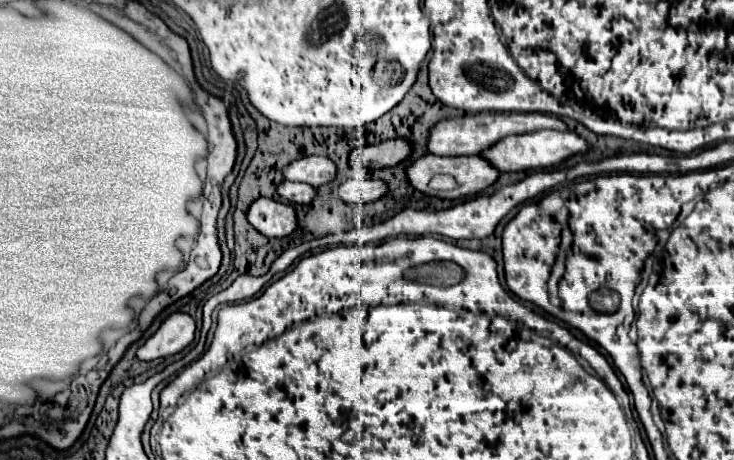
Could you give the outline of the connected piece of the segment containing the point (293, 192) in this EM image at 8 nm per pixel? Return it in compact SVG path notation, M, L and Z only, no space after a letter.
M284 181L280 187L278 187L278 195L284 197L288 203L296 205L310 205L316 197L316 189L312 185L306 185L306 183L294 183L294 181Z

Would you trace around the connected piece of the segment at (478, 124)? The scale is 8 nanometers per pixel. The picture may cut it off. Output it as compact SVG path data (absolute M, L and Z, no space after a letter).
M476 113L476 115L466 115L466 117L454 117L454 119L442 119L436 123L430 131L430 141L428 149L434 155L482 155L486 149L494 147L498 141L502 141L506 135L522 135L522 133L532 133L540 129L560 129L568 131L568 125L554 117L554 115L524 115L524 113Z

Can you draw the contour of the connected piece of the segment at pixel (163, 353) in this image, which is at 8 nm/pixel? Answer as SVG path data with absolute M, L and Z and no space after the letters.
M172 313L160 329L138 349L138 359L152 361L180 353L194 341L196 321L188 313Z

